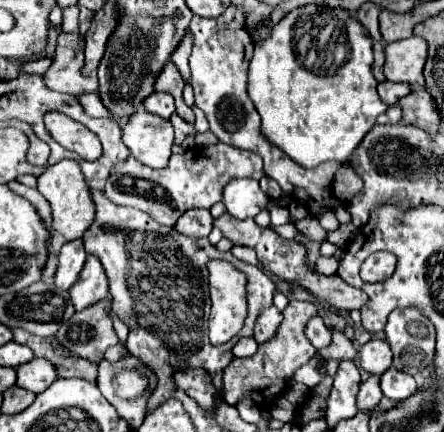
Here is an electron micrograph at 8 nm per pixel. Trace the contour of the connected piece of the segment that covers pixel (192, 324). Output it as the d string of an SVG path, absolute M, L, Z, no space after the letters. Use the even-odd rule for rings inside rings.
M90 190L90 194L96 206L96 218L82 236L84 248L88 254L94 254L106 270L112 294L112 312L130 328L126 344L128 352L134 358L140 358L142 364L158 378L158 384L148 398L146 414L176 396L172 368L204 366L216 388L222 390L222 370L234 358L232 346L240 338L252 336L260 312L272 306L276 294L272 278L258 266L242 262L230 252L216 250L208 238L184 236L172 226L154 222L146 212L116 206L104 196L102 190ZM210 258L226 258L248 276L248 320L236 340L220 346L214 346L208 340L210 300L206 292L206 262Z

